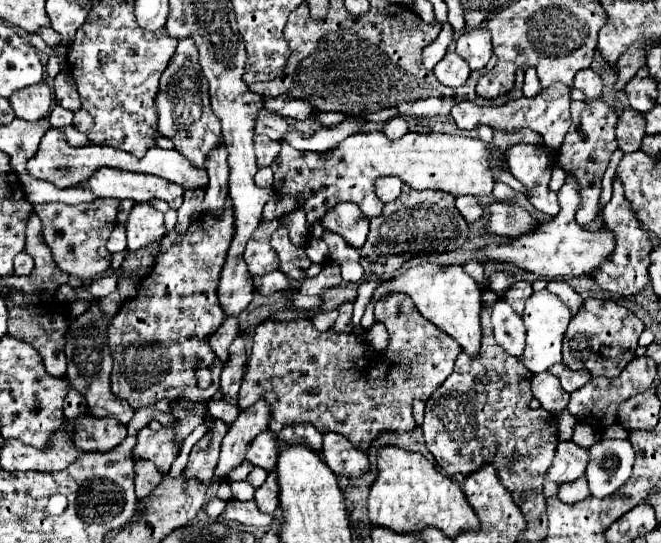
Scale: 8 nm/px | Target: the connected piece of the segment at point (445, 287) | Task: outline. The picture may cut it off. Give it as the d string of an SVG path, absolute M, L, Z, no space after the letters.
M422 263L422 265L416 265L416 267L410 267L408 271L404 271L402 275L398 275L394 279L383 281L376 289L370 303L368 303L366 313L362 315L360 325L364 329L370 329L372 323L376 321L374 319L374 303L390 291L410 295L410 299L414 301L418 311L428 321L432 321L438 329L442 329L446 335L456 339L466 353L470 353L470 355L478 353L480 339L482 339L482 331L480 331L480 307L482 307L480 289L478 289L476 281L472 277L468 277L460 265Z

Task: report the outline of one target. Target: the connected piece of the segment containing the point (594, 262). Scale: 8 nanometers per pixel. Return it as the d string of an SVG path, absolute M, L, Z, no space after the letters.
M566 175L564 185L558 191L558 201L560 201L560 213L556 217L552 217L548 223L542 223L534 233L512 239L508 243L494 243L490 247L486 247L484 257L490 261L506 261L506 263L514 263L526 271L532 271L540 277L544 277L546 281L550 279L560 279L560 277L576 277L576 275L590 275L594 273L600 265L602 259L606 259L606 255L614 253L614 235L606 229L598 229L598 231L586 231L584 227L580 227L574 219L576 211L578 211L578 203L580 203L580 195L578 195L578 181L574 179L574 175Z

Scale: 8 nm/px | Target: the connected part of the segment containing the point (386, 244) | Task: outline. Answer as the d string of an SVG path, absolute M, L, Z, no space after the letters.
M408 185L396 201L386 203L380 217L370 219L370 233L360 249L360 263L366 275L390 275L408 257L422 251L452 251L468 237L468 223L454 207L454 195L442 191L414 191Z

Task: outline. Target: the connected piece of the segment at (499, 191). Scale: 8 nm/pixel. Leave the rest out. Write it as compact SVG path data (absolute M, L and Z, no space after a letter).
M497 181L494 185L493 195L498 201L508 201L516 195L516 192L503 182Z

